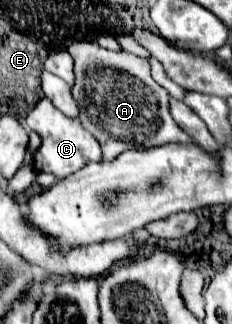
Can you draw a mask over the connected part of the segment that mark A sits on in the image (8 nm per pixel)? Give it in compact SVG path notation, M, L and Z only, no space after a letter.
M74 42L68 52L74 58L76 84L72 94L80 104L80 122L100 142L104 160L114 160L128 148L142 150L170 142L190 144L190 136L170 116L168 92L154 82L148 60L130 52L116 54L92 42Z

